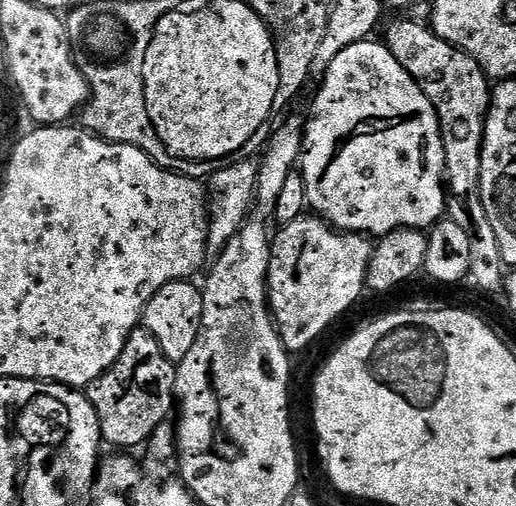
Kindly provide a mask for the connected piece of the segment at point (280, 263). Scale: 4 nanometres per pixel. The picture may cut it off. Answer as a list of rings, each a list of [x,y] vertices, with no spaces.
[[[306,214],[295,218],[295,222],[284,225],[280,229],[281,233],[274,235],[271,240],[269,249],[269,310],[273,314],[273,323],[277,325],[277,333],[281,335],[281,341],[285,343],[285,347],[290,353],[297,354],[304,348],[309,348],[357,299],[361,296],[361,291],[366,291],[367,285],[365,275],[367,274],[367,266],[371,262],[371,254],[373,253],[373,244],[366,237],[356,235],[351,232],[339,232],[336,228],[325,223],[320,216],[316,214]]]

